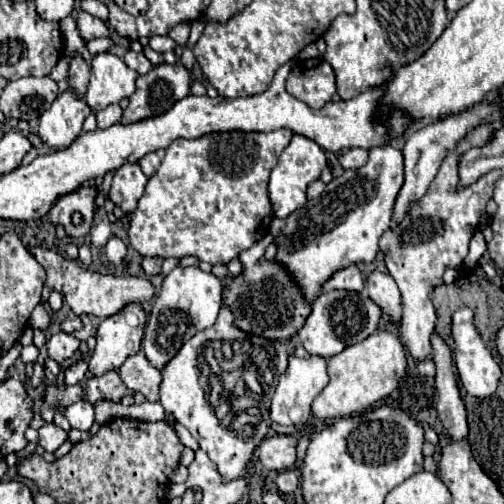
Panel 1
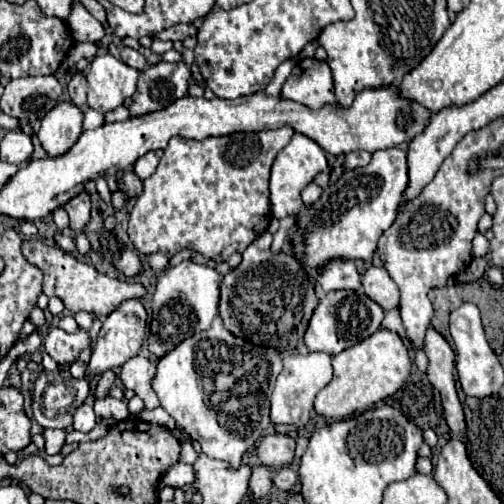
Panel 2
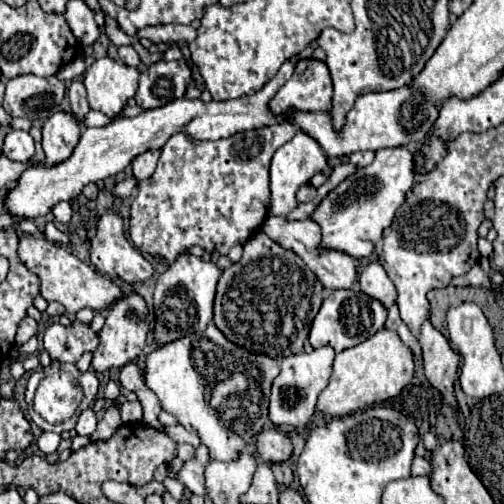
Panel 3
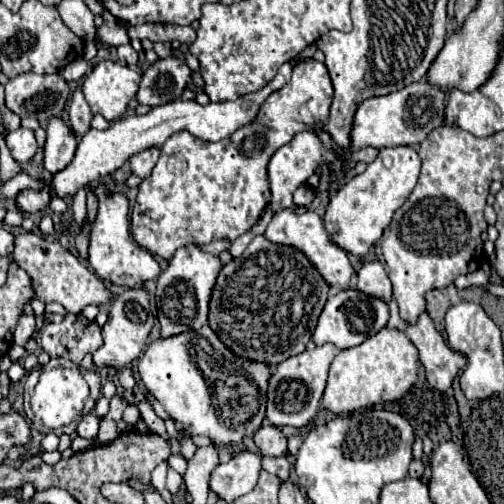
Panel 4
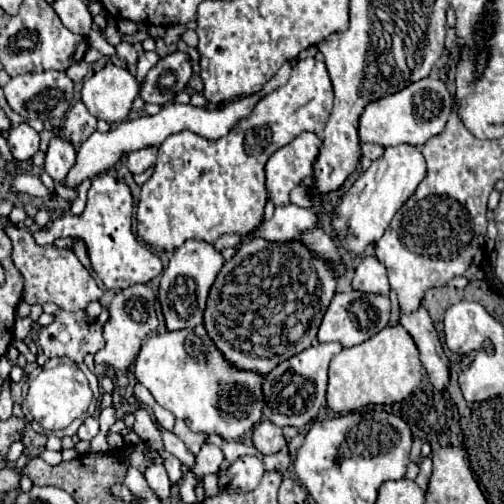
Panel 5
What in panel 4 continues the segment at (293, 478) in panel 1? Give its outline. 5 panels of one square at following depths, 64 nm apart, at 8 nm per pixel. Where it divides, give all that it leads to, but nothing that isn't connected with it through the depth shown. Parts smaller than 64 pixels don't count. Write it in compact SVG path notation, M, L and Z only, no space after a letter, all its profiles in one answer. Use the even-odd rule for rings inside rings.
M264 456L262 458L262 468L268 470L270 474L278 476L282 482L288 480L288 476L290 476L290 462L286 458L268 458L268 456Z

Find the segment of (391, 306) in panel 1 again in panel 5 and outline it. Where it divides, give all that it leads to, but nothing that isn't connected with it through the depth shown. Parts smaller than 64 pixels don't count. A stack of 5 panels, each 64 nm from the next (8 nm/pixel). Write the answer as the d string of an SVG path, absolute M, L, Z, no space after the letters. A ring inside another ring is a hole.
M376 256L364 258L360 262L360 266L356 268L352 288L360 290L360 292L368 292L368 294L384 294L384 296L388 296L390 284L388 284L388 278L386 278L384 264L380 264Z

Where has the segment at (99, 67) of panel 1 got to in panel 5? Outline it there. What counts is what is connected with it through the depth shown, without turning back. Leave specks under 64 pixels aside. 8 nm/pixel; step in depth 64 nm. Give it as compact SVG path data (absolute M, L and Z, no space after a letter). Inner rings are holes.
M106 64L84 80L82 102L88 112L110 124L124 120L140 92L140 82L126 68Z

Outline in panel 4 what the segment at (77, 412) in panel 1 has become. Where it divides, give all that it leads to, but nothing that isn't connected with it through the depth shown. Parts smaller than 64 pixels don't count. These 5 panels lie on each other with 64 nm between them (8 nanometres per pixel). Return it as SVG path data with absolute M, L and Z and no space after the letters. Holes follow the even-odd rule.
M88 412L86 416L82 416L82 420L80 420L78 428L76 428L78 436L82 436L82 438L94 438L96 432L98 432L98 422L100 420L98 420L98 416L94 412Z

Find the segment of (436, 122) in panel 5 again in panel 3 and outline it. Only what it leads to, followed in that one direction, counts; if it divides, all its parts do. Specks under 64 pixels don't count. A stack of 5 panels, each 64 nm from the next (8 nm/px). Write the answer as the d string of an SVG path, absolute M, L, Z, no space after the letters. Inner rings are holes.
M404 86L388 92L368 92L356 98L352 110L346 116L346 124L342 130L334 130L330 112L300 112L296 108L288 108L286 116L292 124L296 124L302 132L312 136L328 156L348 156L358 150L380 150L380 148L396 148L406 146L408 142L422 142L424 136L432 130L440 108L430 104L424 96L416 94L412 88Z

